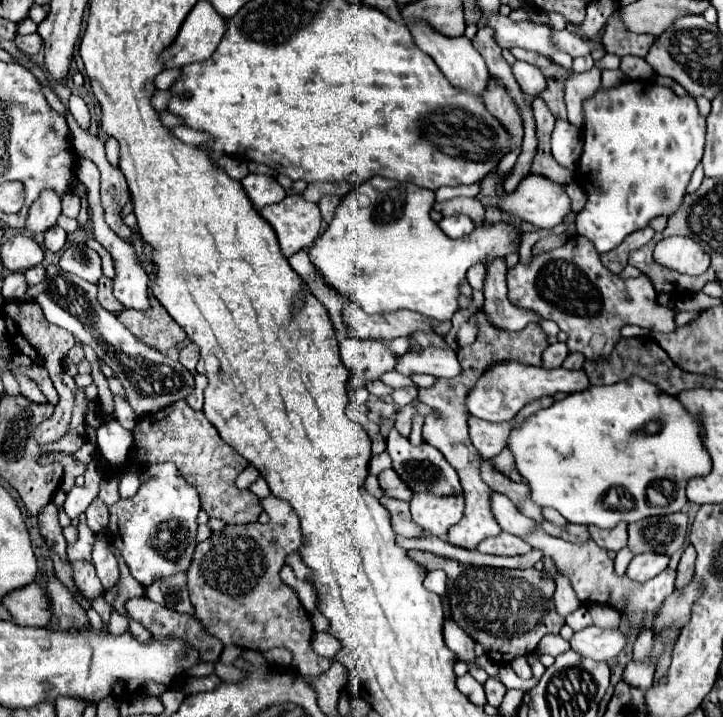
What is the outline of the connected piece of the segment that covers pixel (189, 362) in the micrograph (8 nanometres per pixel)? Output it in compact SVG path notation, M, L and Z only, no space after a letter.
M189 343L189 345L185 345L185 347L179 351L179 363L185 365L189 371L195 369L197 361L199 361L199 349L197 349L197 345Z

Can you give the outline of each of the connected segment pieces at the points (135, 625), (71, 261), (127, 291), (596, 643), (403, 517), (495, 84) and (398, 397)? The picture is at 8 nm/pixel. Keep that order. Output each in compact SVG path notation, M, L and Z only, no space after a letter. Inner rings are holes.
M129 618L129 630L134 635L134 637L141 643L146 644L152 637L151 632L143 627L140 623L133 621Z
M73 243L69 245L59 261L59 267L67 273L73 273L81 279L87 279L91 283L97 283L101 273L101 259L99 255L89 249L85 243Z
M101 201L89 203L89 207L91 207L91 223L93 223L95 239L97 239L97 241L111 253L111 257L113 257L113 265L115 265L113 293L115 293L115 297L117 297L125 307L129 307L129 309L147 311L147 309L149 309L149 295L147 295L149 277L147 277L145 269L139 265L139 261L137 261L137 255L135 255L133 245L129 245L127 241L123 241L113 229L107 227L107 223L103 221L103 207L101 207Z
M595 625L577 631L571 637L571 649L581 657L589 657L595 661L609 661L621 653L625 647L625 635L619 629L599 629Z
M381 497L379 499L383 507L389 509L391 513L391 521L393 521L393 529L403 535L403 537L423 537L427 535L421 527L417 527L417 523L411 519L409 513L409 503L405 501L397 501L397 499L389 499L389 497Z
M489 77L489 89L485 89L481 99L487 111L493 113L505 125L505 129L513 135L511 147L521 145L521 139L523 139L521 113L517 113L517 105L513 105L513 99L509 97L509 93L505 93L505 87L499 81L493 81L493 77Z
M407 387L405 389L394 390L391 396L398 406L403 407L417 399L418 388Z

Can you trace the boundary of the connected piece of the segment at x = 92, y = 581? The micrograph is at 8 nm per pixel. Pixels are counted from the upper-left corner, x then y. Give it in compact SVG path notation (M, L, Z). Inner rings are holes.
M77 561L77 563L73 563L73 571L75 571L75 585L85 599L97 599L105 593L103 585L95 573L95 567L91 563Z

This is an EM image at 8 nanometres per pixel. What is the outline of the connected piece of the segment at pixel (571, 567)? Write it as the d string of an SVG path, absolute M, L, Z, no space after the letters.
M537 529L535 533L523 537L531 547L541 549L543 555L553 557L557 569L569 577L577 599L585 605L605 605L611 607L615 611L619 611L621 615L627 617L627 621L637 627L637 629L645 629L645 627L653 627L653 617L657 617L657 609L661 609L665 597L669 597L673 593L673 585L675 585L675 569L665 569L663 573L659 573L657 577L653 577L647 583L637 583L631 581L627 575L617 575L613 571L613 559L609 559L605 549L599 549L599 545L589 539L585 541L585 545L577 545L577 543L569 543L565 539L557 539L547 535L543 529Z

